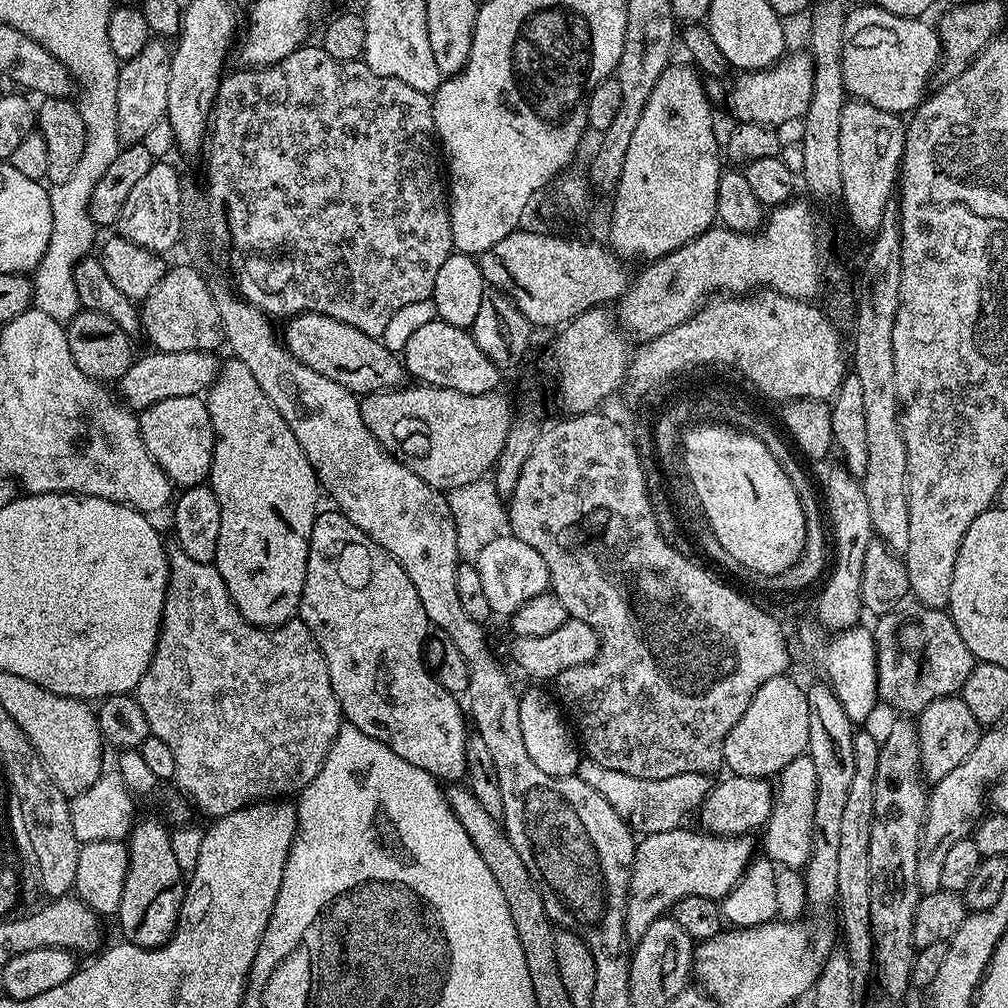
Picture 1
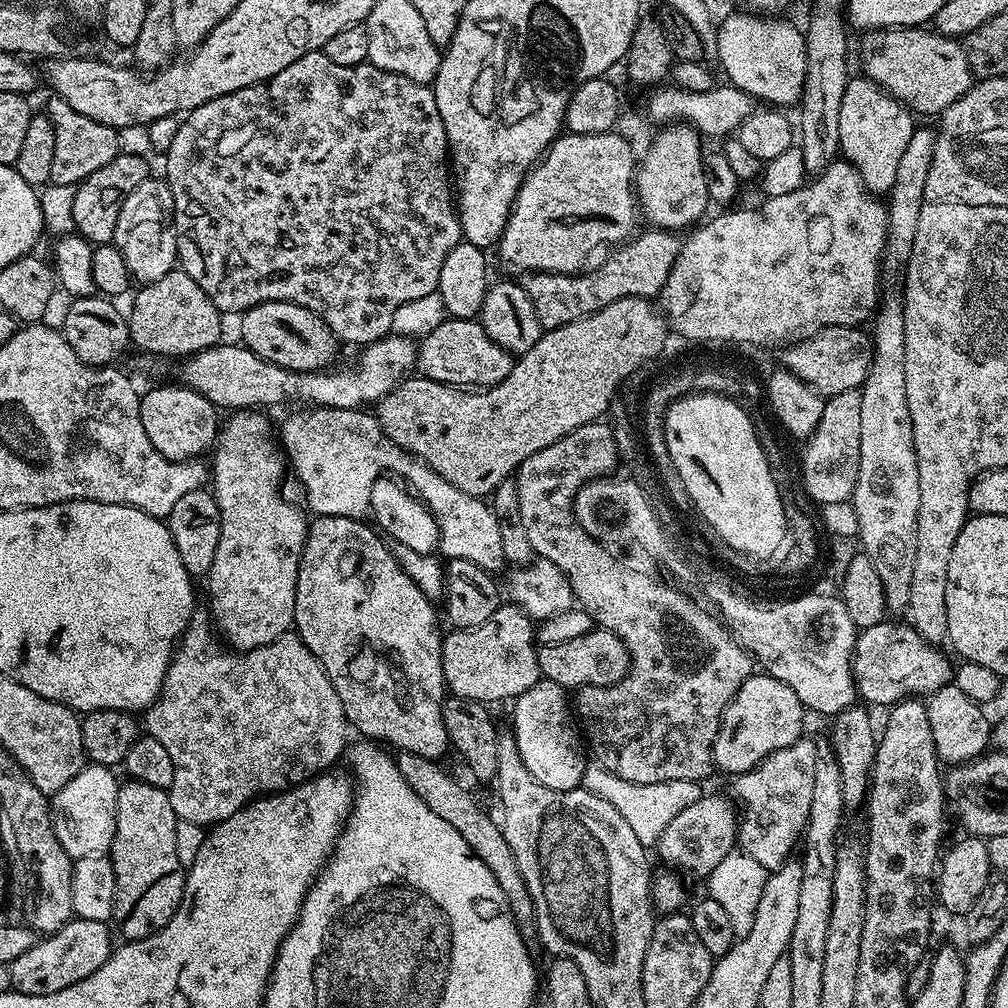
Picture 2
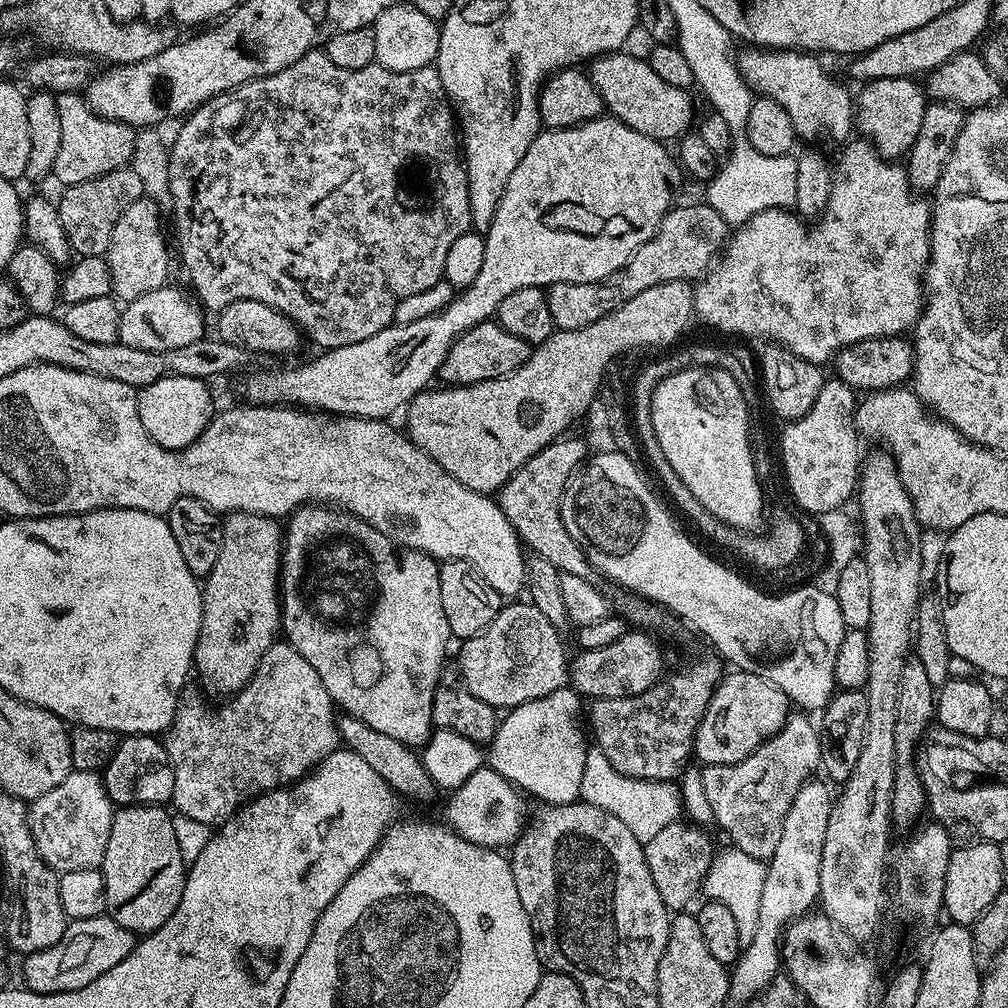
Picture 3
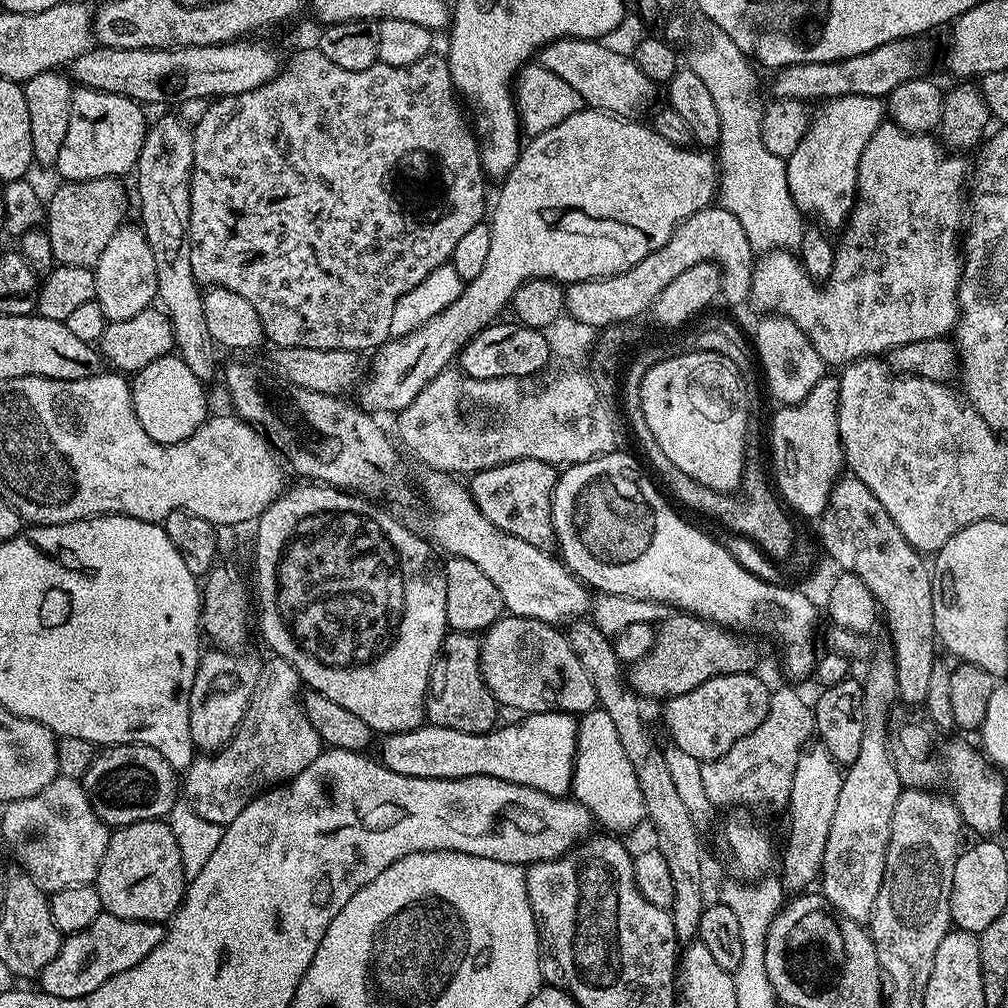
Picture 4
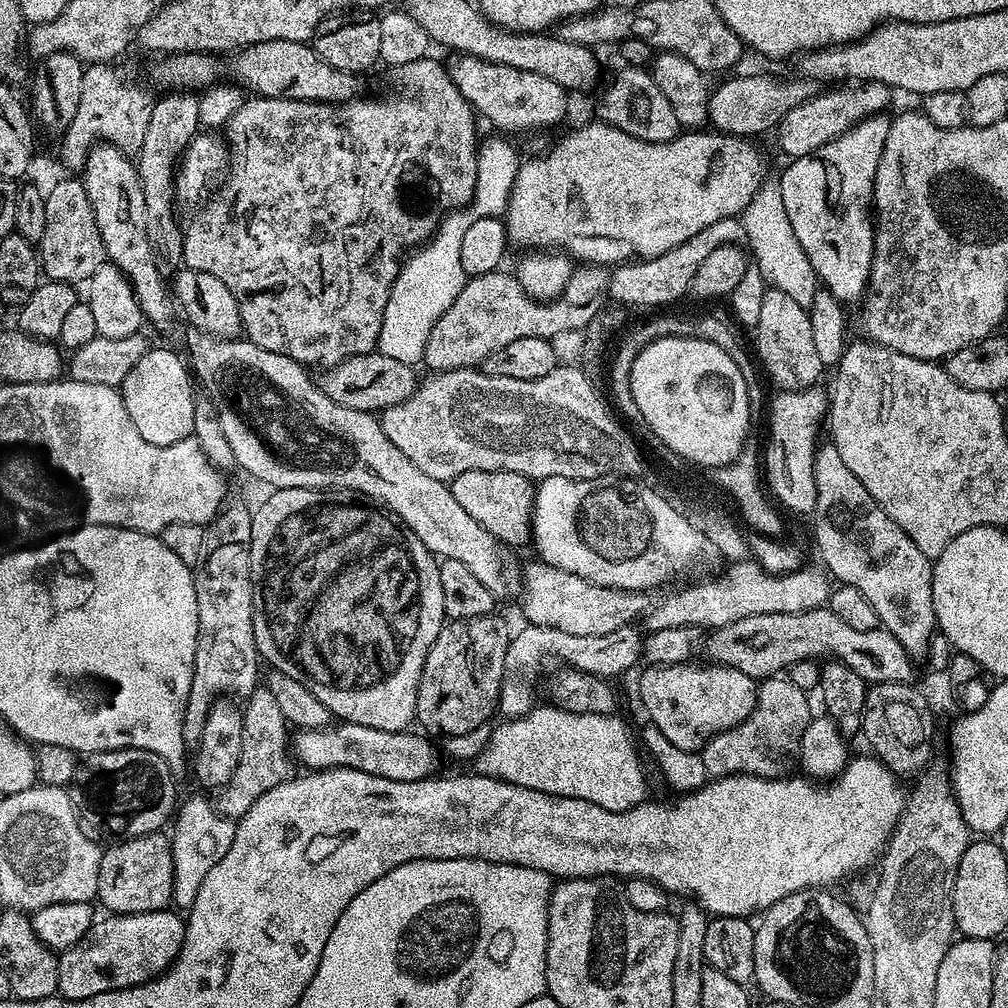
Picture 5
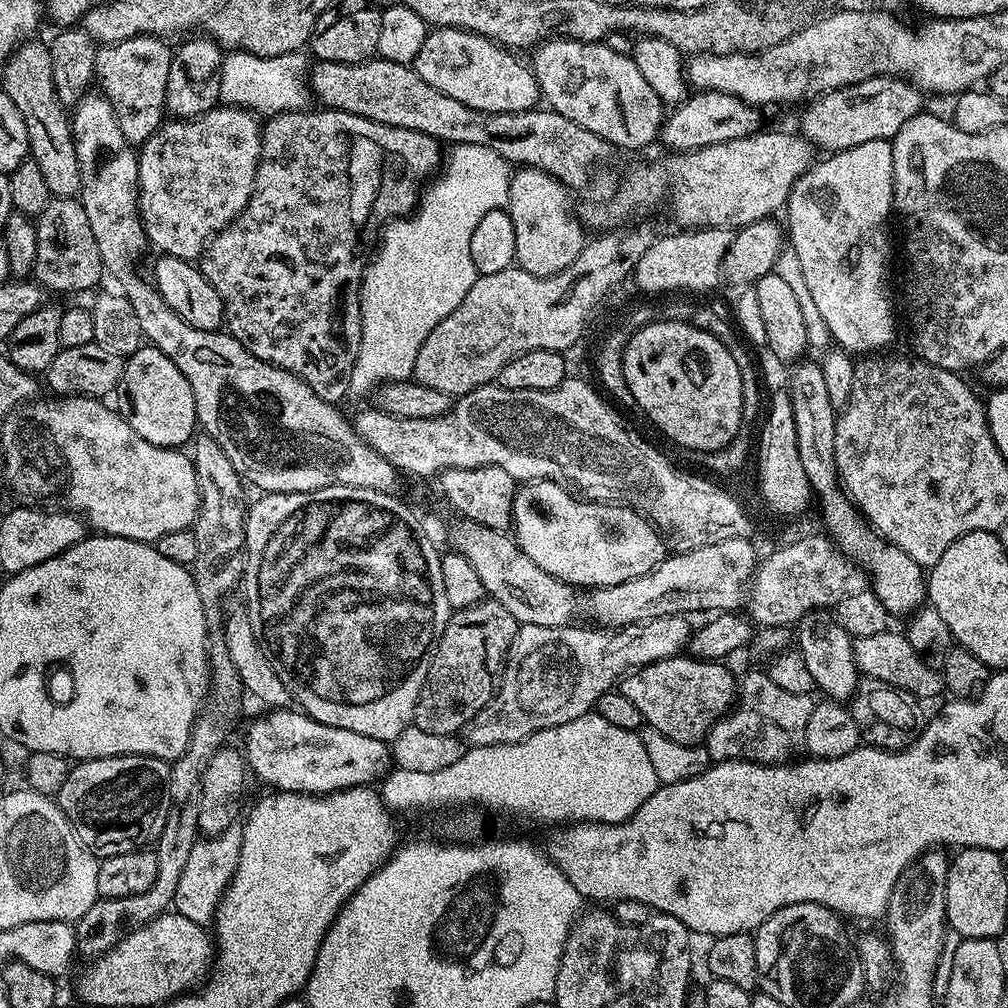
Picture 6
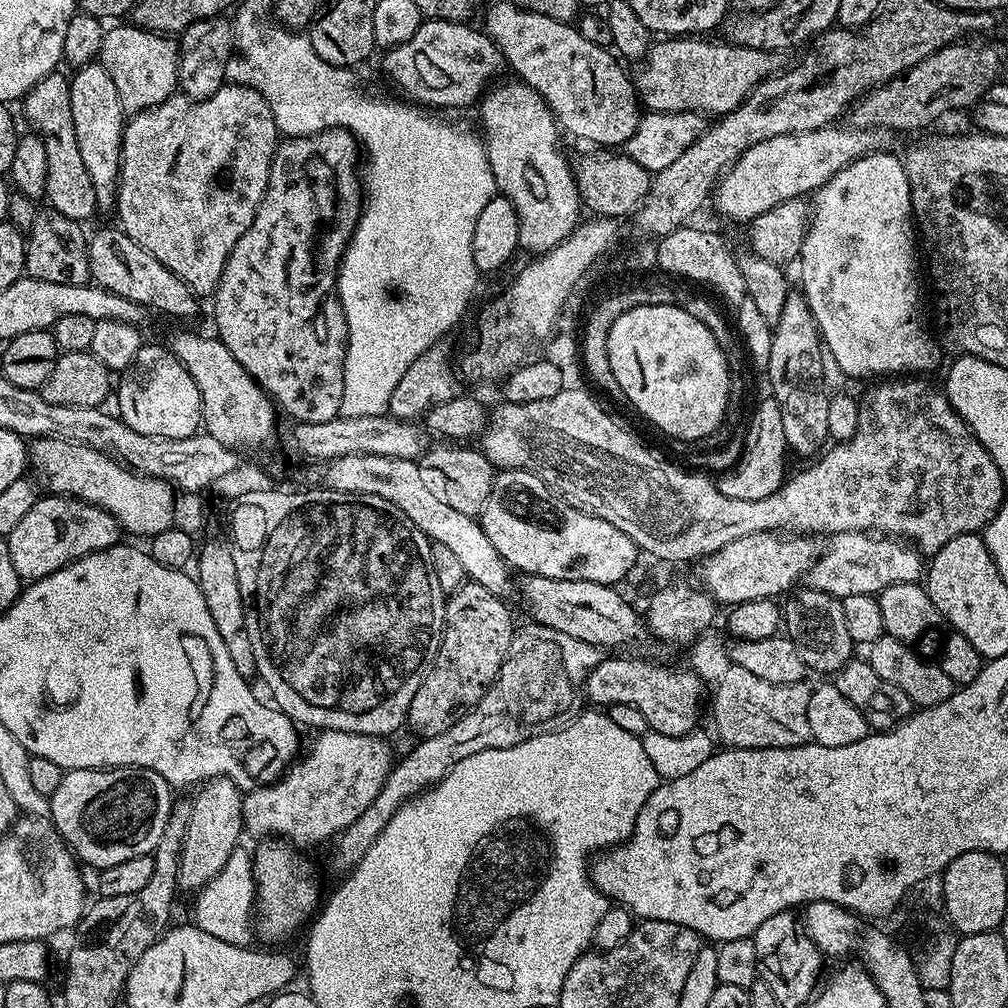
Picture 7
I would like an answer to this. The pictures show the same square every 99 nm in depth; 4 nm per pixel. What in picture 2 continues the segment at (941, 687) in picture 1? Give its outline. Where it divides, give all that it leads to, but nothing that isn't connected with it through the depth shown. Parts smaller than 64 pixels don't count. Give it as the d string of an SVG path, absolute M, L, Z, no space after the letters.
M885 622L859 629L852 651L852 677L856 679L859 699L868 706L891 706L915 696L927 698L942 686L953 683L954 664L940 651L937 645L926 643L907 622Z

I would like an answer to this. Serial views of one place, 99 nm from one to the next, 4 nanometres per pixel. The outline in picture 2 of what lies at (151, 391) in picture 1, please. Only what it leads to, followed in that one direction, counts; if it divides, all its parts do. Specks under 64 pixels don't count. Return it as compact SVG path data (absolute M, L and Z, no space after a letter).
M389 334L367 345L349 368L333 367L323 372L295 372L274 366L243 343L221 342L213 348L195 352L183 361L179 383L202 394L218 410L268 410L271 404L301 400L304 406L322 408L364 408L375 405L387 392L393 392L413 371L416 363L417 341L409 336Z

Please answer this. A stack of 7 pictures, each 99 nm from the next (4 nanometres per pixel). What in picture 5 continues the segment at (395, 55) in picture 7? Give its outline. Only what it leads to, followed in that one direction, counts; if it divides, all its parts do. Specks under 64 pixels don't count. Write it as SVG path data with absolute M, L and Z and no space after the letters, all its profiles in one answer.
M467 54L455 58L457 60L450 64L454 86L458 86L462 98L466 98L475 111L496 128L505 128L508 132L552 128L568 112L569 93L558 86L558 82L542 78L542 74L530 74L530 70L518 70Z

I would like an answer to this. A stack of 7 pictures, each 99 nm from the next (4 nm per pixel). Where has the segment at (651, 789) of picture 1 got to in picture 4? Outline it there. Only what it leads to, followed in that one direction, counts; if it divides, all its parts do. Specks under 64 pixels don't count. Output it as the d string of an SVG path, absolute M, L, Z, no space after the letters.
M602 710L585 712L579 717L576 730L576 768L572 772L572 792L584 792L582 803L589 808L593 817L600 820L620 820L624 828L636 828L646 820L642 790L638 790L638 778L634 774L634 766L630 766L630 758L626 758L626 750L622 746L622 738L618 738L618 730L614 730L614 721L610 714Z

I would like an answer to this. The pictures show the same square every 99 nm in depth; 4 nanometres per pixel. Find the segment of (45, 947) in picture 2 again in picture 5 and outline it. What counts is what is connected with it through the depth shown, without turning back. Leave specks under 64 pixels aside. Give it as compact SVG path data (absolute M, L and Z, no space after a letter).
M179 911L143 912L137 916L108 914L105 917L105 920L97 919L74 946L59 953L58 992L66 1000L94 998L94 994L144 984L161 976L180 952L186 920Z

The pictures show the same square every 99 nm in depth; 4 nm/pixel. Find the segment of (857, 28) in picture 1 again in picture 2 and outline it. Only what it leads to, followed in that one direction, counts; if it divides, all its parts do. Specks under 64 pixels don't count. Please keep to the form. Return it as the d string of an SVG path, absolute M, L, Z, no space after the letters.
M928 26L914 28L877 28L869 31L868 36L860 44L860 52L864 55L863 75L873 80L879 88L885 88L894 99L906 105L913 113L921 112L924 116L939 117L962 94L972 89L974 73L968 61L968 51L959 39L942 36Z

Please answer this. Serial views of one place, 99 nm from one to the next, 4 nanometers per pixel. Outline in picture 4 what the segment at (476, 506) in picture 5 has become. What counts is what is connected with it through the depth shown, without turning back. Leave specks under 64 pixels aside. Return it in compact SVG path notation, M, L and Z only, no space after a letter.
M515 460L509 464L495 464L492 468L483 468L480 472L471 473L466 487L474 498L478 510L498 526L498 530L506 530L506 534L514 534L514 538L522 538L522 542L530 542L530 546L538 546L538 550L551 553L557 547L556 531L552 521L552 492L556 488L558 472L555 467L537 460Z

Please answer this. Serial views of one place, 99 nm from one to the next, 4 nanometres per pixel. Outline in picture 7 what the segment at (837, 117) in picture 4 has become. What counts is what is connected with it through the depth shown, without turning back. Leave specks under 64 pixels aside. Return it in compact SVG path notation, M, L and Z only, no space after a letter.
M891 151L871 152L869 156L858 158L850 162L830 182L816 189L810 200L810 219L808 221L808 233L804 239L804 245L798 257L800 264L800 280L804 296L808 300L810 310L816 319L816 328L820 332L820 339L825 348L834 354L834 362L844 371L845 377L852 376L876 376L875 378L888 378L893 374L932 374L936 363L940 360L941 345L937 337L932 336L924 329L924 312L920 309L920 272L916 269L916 236L918 240L918 228L914 223L912 214L912 199L910 198L910 182L904 169L903 159L898 155L892 156Z

